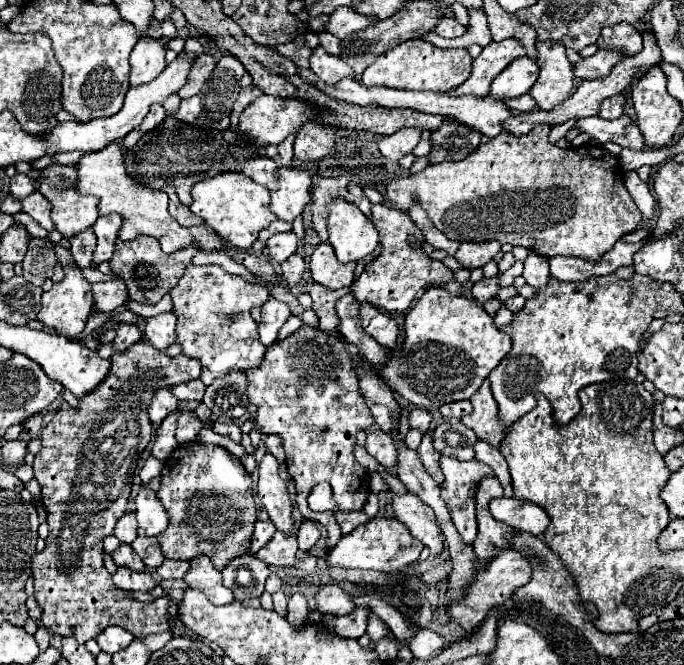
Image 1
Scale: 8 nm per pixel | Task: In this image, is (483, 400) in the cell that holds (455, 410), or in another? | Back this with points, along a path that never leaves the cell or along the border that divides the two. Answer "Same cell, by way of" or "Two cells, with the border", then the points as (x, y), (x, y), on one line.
Two cells, with the border (461, 420), (464, 416), (470, 414), (470, 412), (472, 412), (473, 410), (471, 402), (469, 400)

